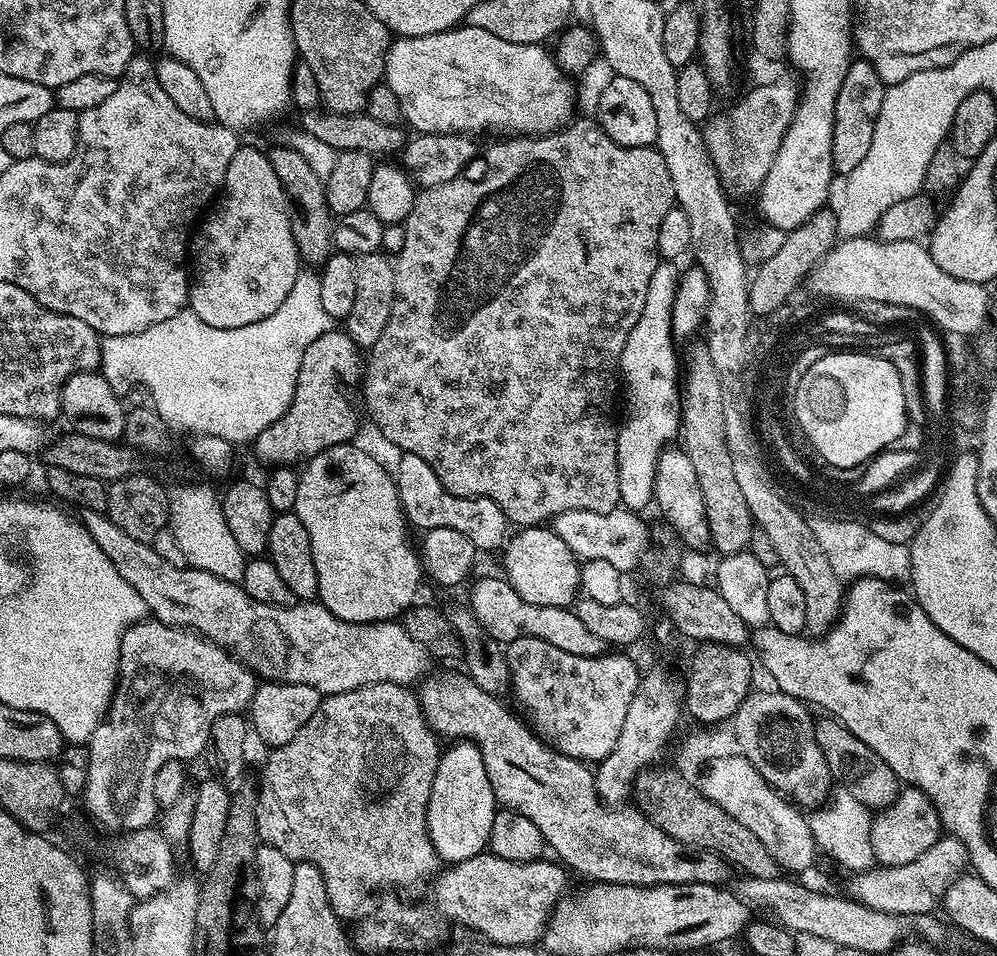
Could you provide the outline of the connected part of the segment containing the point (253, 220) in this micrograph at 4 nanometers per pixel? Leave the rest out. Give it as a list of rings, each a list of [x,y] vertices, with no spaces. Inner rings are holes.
[[[244,146],[237,147],[234,158],[230,158],[230,166],[226,169],[226,178],[218,196],[218,203],[203,217],[202,223],[195,229],[190,240],[187,307],[194,314],[198,314],[198,318],[202,318],[206,326],[250,326],[250,322],[270,318],[270,314],[274,314],[274,310],[282,306],[282,301],[286,294],[290,294],[290,286],[294,286],[294,278],[300,271],[300,252],[296,248],[294,234],[290,234],[288,199],[284,197],[278,174],[274,174],[263,151]]]

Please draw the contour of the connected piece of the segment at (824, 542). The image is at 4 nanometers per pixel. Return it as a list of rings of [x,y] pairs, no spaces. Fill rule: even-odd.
[[[815,517],[809,521],[814,538],[830,562],[834,574],[844,582],[859,580],[861,576],[873,576],[887,584],[907,585],[912,578],[909,545],[884,541],[878,534],[874,534],[869,525],[854,520]]]

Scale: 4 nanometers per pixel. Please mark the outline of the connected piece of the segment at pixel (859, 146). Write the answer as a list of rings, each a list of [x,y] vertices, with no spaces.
[[[853,59],[846,78],[842,78],[842,90],[834,102],[834,138],[832,139],[832,170],[837,177],[846,178],[866,158],[874,142],[874,126],[882,114],[882,98],[886,85],[874,70],[870,61]]]

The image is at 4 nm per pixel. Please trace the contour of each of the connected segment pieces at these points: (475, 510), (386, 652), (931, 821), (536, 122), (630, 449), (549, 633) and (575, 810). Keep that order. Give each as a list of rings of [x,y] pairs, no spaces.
[[[405,452],[399,457],[401,460],[394,467],[394,479],[396,489],[400,492],[400,503],[409,506],[417,500],[424,508],[432,508],[431,523],[438,528],[453,528],[462,530],[470,542],[481,552],[492,552],[505,543],[506,533],[510,525],[502,510],[490,498],[465,498],[463,496],[447,495],[440,486],[440,480],[434,474],[434,470],[422,458],[418,458],[412,452]]]
[[[84,512],[82,523],[90,538],[94,538],[110,562],[114,562],[118,574],[122,574],[122,578],[126,578],[126,582],[142,594],[145,609],[155,619],[175,628],[197,632],[199,636],[225,648],[236,659],[244,661],[257,677],[265,681],[314,686],[314,690],[324,696],[333,696],[378,682],[412,686],[429,675],[430,657],[426,646],[422,646],[422,642],[414,642],[403,623],[380,620],[376,624],[351,624],[332,614],[327,606],[319,602],[297,602],[288,608],[266,606],[266,602],[250,598],[239,583],[206,574],[206,570],[183,568],[166,562],[149,541],[130,538],[130,534],[126,534],[126,530],[122,530],[122,526],[114,523],[104,512]]]
[[[911,786],[901,787],[896,800],[885,808],[879,809],[872,817],[870,826],[870,846],[874,850],[876,864],[890,866],[906,866],[906,862],[914,862],[921,854],[926,854],[934,842],[942,835],[942,825],[938,818],[938,810],[934,810],[934,802],[922,790]]]
[[[471,26],[447,28],[438,34],[406,36],[392,41],[384,63],[383,83],[394,92],[401,107],[403,123],[417,133],[433,132],[450,134],[462,132],[504,132],[500,134],[523,134],[539,136],[557,132],[573,119],[572,107],[576,96],[567,75],[560,71],[555,55],[539,44],[515,44],[502,38],[494,38],[490,30]]]
[[[662,262],[654,270],[654,275],[650,278],[650,286],[646,290],[646,306],[642,306],[642,318],[638,318],[638,322],[634,322],[634,330],[630,330],[630,334],[626,338],[626,346],[620,355],[620,366],[618,369],[619,375],[622,377],[622,419],[618,424],[616,433],[616,445],[618,446],[618,490],[620,491],[620,503],[623,507],[629,510],[644,510],[647,504],[653,503],[654,476],[655,466],[660,451],[671,445],[677,439],[680,430],[680,413],[682,411],[682,368],[676,365],[676,348],[674,337],[672,334],[672,302],[676,297],[676,285],[680,283],[682,275],[681,269],[675,263]]]
[[[484,576],[472,588],[466,600],[467,607],[472,609],[474,618],[490,634],[501,642],[511,642],[522,638],[542,638],[542,642],[550,642],[550,646],[558,646],[558,650],[566,650],[566,654],[579,656],[602,656],[610,646],[597,638],[582,622],[578,622],[578,614],[572,608],[558,606],[534,606],[526,602],[510,586],[508,581],[496,576]]]
[[[456,672],[429,675],[419,685],[418,695],[422,714],[437,737],[448,742],[470,740],[476,744],[482,754],[482,762],[486,762],[486,778],[490,778],[497,805],[518,814],[526,814],[526,818],[538,826],[545,845],[551,851],[552,848],[556,851],[555,859],[573,873],[581,872],[589,876],[589,881],[601,884],[630,884],[643,888],[655,884],[720,884],[730,873],[729,865],[711,854],[693,854],[682,850],[679,842],[670,838],[670,834],[658,830],[658,826],[647,820],[639,808],[601,804],[600,796],[596,793],[596,777],[585,761],[557,752],[523,719],[520,721],[503,704],[505,701],[501,697],[486,694],[486,690],[482,690],[482,686],[478,686],[468,675],[460,673],[459,676]]]

